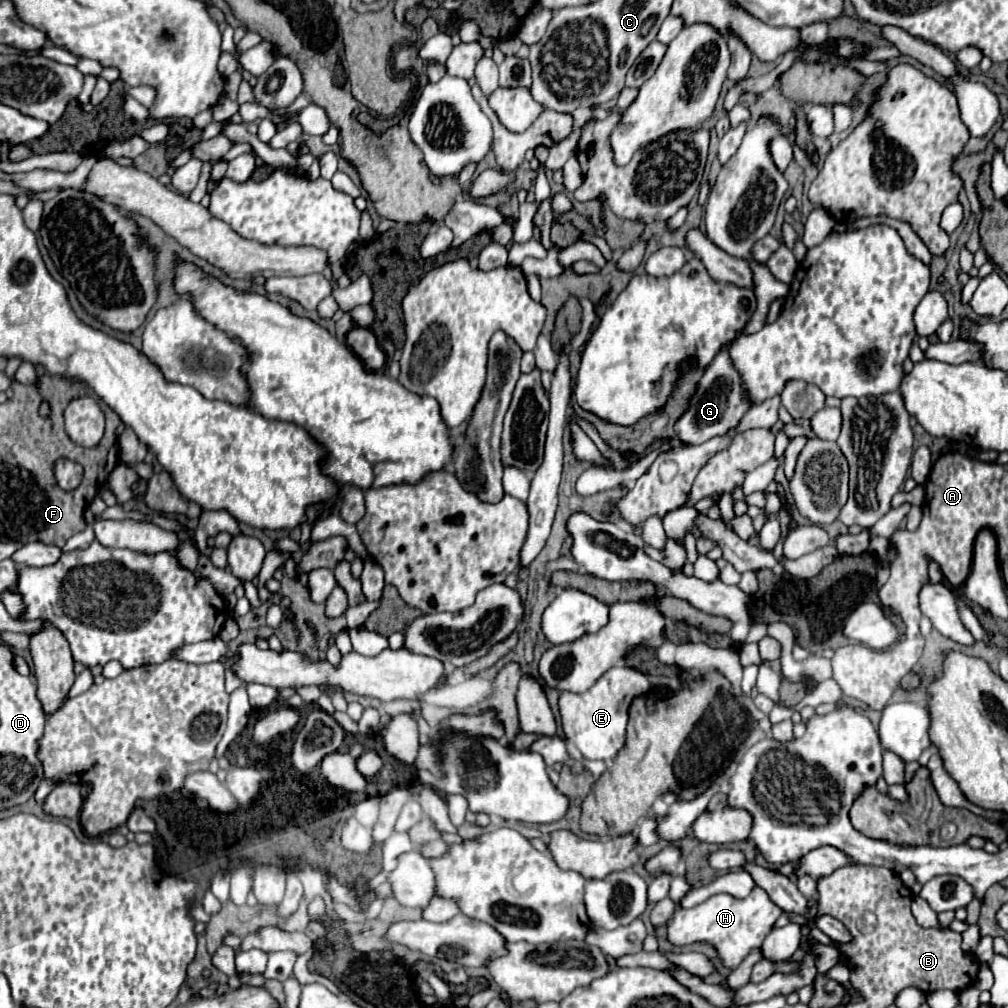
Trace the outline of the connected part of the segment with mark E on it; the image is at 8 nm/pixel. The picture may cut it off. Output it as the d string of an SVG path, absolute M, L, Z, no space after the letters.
M615 666L607 670L587 692L583 694L573 694L573 692L561 692L559 698L559 712L561 712L561 726L571 744L587 758L587 760L603 760L611 762L615 760L615 754L623 748L623 742L627 738L627 718L629 718L629 706L635 698L645 696L645 694L661 694L665 700L671 698L673 688L665 684L651 682L647 674L635 670L635 668L625 668L625 666Z

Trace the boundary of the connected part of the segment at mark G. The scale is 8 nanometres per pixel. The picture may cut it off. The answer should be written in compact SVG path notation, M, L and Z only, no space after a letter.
M725 344L719 354L713 358L713 362L705 368L705 374L703 378L699 380L697 384L697 390L695 394L691 396L689 400L689 406L687 410L683 412L683 416L673 424L673 430L675 430L675 436L685 444L685 446L699 446L715 436L723 436L731 430L735 430L743 418L743 414L751 408L751 402L747 402L747 398L743 398L743 386L739 386L739 374L735 374L735 366L731 366L731 362L727 362L727 346L731 344Z

